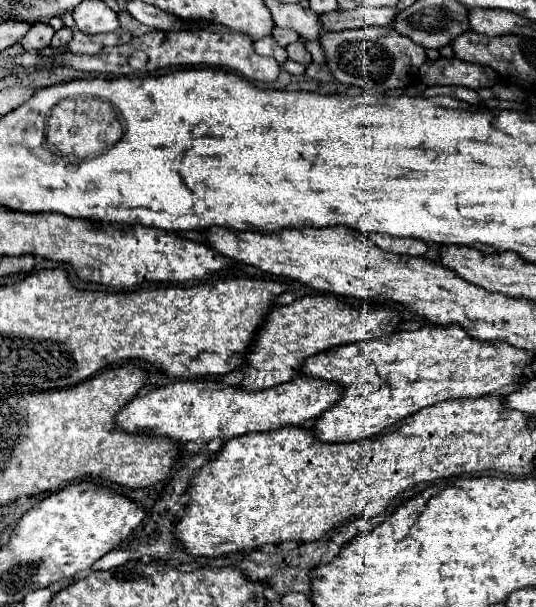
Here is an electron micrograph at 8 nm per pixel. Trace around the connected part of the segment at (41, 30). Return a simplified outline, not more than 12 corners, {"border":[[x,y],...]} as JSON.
{"border":[[32,24],[20,40],[28,52],[50,46],[54,28]]}

